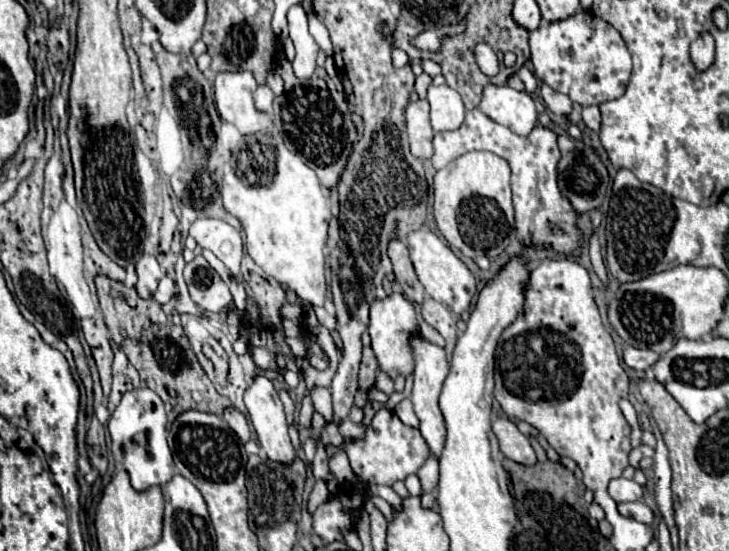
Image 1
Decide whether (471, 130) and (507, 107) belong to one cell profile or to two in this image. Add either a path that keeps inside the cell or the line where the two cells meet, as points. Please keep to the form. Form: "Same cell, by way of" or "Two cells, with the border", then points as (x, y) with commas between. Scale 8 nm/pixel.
Two cells, with the border (479, 107), (479, 110), (491, 118), (491, 120), (506, 126), (511, 132), (519, 136), (527, 137), (533, 131), (533, 128), (540, 123)

